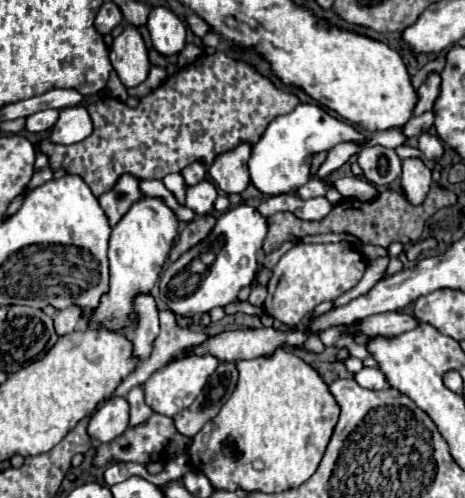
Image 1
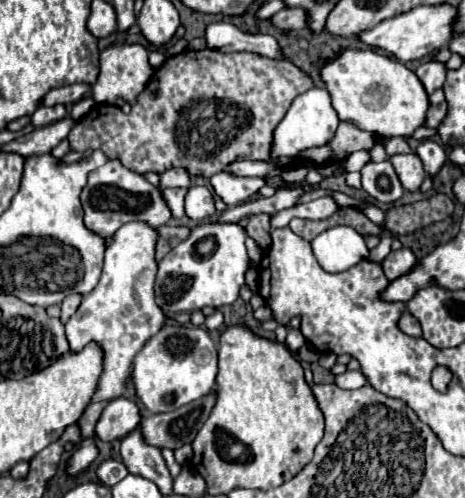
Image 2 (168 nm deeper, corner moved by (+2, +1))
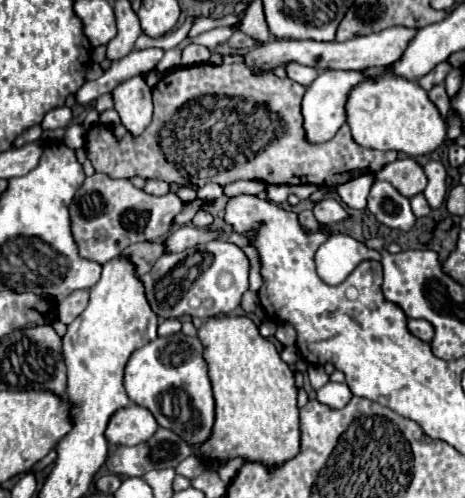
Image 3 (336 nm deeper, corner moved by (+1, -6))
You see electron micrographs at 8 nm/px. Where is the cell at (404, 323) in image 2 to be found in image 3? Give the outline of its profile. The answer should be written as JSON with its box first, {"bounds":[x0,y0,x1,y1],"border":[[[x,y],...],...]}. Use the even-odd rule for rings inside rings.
{"bounds":[408,320,434,342],"border":[[[408,320],[408,328],[420,340],[432,342],[432,338],[434,338],[434,326],[428,320]]]}

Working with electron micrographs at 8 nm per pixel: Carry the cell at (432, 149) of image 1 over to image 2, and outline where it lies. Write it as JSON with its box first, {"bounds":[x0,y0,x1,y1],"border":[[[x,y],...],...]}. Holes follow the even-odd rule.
{"bounds":[415,139,447,175],"border":[[[423,139],[415,153],[421,157],[421,161],[425,165],[425,171],[429,175],[435,175],[441,169],[441,165],[445,163],[445,159],[447,159],[445,149],[439,143],[435,143],[433,139]]]}

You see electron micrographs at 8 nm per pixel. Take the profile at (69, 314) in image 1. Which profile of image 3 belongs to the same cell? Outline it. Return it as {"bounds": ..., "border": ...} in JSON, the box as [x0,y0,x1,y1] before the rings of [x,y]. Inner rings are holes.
{"bounds":[58,290,88,324],"border":[[[78,290],[66,296],[64,300],[58,302],[58,312],[60,312],[60,322],[70,324],[88,304],[88,290]]]}

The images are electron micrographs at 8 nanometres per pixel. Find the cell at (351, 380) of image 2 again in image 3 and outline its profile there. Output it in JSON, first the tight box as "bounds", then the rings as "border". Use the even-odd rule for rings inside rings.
{"bounds":[316,382,352,410],"border":[[[328,382],[316,392],[316,400],[334,410],[344,408],[350,402],[350,398],[352,398],[350,388],[346,388],[346,384],[340,382]]]}

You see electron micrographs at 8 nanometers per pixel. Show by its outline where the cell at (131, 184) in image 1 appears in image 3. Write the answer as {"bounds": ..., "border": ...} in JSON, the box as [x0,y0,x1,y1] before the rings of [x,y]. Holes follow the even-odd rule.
{"bounds":[68,174,186,264],"border":[[[94,174],[84,180],[68,208],[78,254],[86,260],[104,264],[134,242],[160,240],[170,232],[172,220],[178,212],[182,212],[184,204],[186,202],[172,192],[164,196],[150,196],[136,188],[130,180],[114,180],[110,176]]]}

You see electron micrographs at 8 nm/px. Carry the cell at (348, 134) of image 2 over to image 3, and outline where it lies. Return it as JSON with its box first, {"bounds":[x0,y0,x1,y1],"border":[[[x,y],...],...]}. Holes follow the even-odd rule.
{"bounds":[86,64,396,188],"border":[[[198,64],[198,66],[178,66],[174,70],[170,70],[168,74],[164,74],[160,78],[160,82],[154,86],[152,90],[152,96],[154,96],[154,118],[150,122],[150,126],[144,130],[142,136],[138,138],[132,138],[132,136],[124,136],[122,140],[116,140],[114,132],[106,126],[94,126],[88,130],[88,136],[86,136],[86,150],[88,150],[88,158],[94,166],[96,172],[102,172],[110,178],[132,178],[132,176],[142,176],[142,178],[156,178],[156,180],[164,180],[168,184],[178,184],[178,186],[192,186],[192,188],[202,188],[204,184],[208,182],[214,182],[214,184],[220,184],[220,186],[226,186],[230,182],[236,182],[236,180],[262,180],[266,184],[288,184],[288,186],[298,186],[298,184],[314,184],[314,186],[338,186],[340,182],[346,182],[354,176],[360,176],[360,174],[376,174],[380,168],[384,168],[386,164],[394,162],[396,160],[396,152],[374,152],[370,148],[362,148],[360,144],[354,144],[354,138],[350,134],[350,126],[344,124],[336,136],[328,142],[322,142],[322,144],[312,144],[306,140],[306,134],[304,134],[304,126],[302,126],[302,112],[300,112],[300,102],[302,102],[302,96],[304,96],[306,88],[290,78],[278,78],[276,74],[270,72],[270,76],[254,76],[244,64],[224,64],[224,66],[210,66],[210,64]]]}

